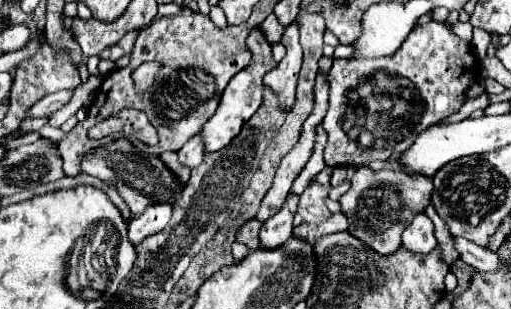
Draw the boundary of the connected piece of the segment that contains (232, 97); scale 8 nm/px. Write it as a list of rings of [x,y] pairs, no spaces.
[[[255,27],[255,29],[251,31],[251,35],[249,35],[247,45],[249,45],[249,49],[251,49],[251,53],[253,53],[251,63],[249,63],[245,69],[241,69],[241,71],[229,81],[229,85],[227,85],[225,91],[223,91],[223,97],[221,97],[221,103],[219,103],[215,115],[207,121],[207,125],[205,125],[203,131],[201,131],[207,151],[219,151],[219,149],[223,149],[223,147],[233,139],[233,135],[237,135],[237,133],[241,131],[241,125],[243,125],[243,123],[259,109],[259,105],[261,105],[263,89],[265,89],[265,85],[263,85],[263,75],[275,67],[275,61],[271,59],[271,43],[267,41],[265,33],[263,33],[259,27]]]

